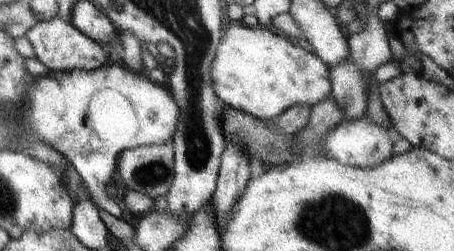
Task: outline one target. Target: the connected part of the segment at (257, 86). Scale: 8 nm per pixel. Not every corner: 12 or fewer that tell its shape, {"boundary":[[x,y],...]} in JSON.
{"boundary":[[233,23],[212,66],[231,108],[271,121],[331,96],[329,67]]}

